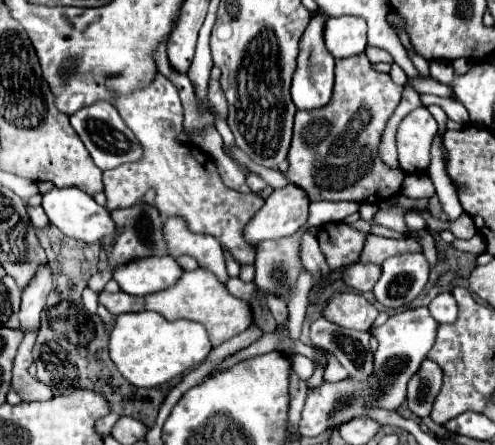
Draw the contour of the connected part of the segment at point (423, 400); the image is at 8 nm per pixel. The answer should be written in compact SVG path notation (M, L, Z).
M425 359L425 363L421 365L421 371L417 371L417 375L413 375L413 379L409 381L407 405L415 415L419 417L429 415L433 399L437 397L437 391L441 389L441 381L443 381L441 367Z

